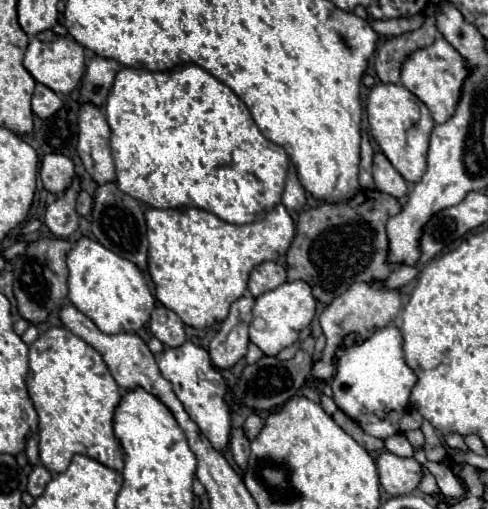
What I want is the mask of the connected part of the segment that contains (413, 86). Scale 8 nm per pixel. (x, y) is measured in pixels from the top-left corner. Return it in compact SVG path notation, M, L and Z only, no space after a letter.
M438 38L432 46L416 50L416 54L412 54L412 58L408 58L408 62L404 64L402 86L406 86L414 96L418 96L426 104L436 124L444 124L456 112L464 80L470 74L470 68L464 62L466 58L460 56L460 52L450 42Z

